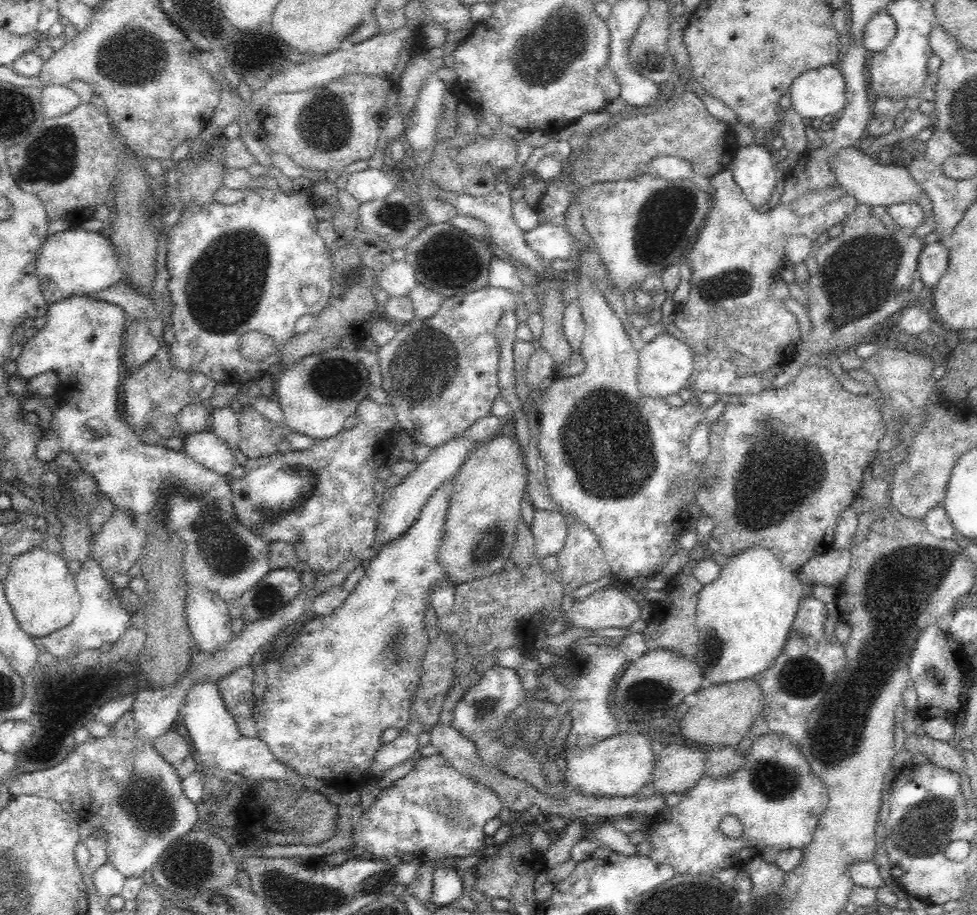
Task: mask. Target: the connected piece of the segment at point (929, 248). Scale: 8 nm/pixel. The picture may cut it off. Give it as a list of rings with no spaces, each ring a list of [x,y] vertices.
[[[930,242],[925,244],[918,258],[918,269],[920,277],[924,282],[926,294],[931,291],[938,283],[938,280],[944,276],[947,270],[950,249],[942,243]]]

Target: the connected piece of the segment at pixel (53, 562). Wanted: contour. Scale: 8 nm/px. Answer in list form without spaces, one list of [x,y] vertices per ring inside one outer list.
[[[34,548],[20,554],[10,564],[3,580],[4,592],[22,632],[34,638],[44,638],[68,626],[80,611],[80,595],[75,585],[75,574],[60,553]]]

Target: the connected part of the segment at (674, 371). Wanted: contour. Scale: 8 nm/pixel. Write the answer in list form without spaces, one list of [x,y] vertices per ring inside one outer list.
[[[660,334],[655,340],[647,343],[639,350],[639,370],[637,387],[645,398],[666,398],[678,394],[685,388],[686,382],[693,371],[692,352],[682,340],[677,340],[672,334]]]

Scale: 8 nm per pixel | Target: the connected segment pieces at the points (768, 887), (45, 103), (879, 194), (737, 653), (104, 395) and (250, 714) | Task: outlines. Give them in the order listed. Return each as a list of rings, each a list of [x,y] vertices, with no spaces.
[[[756,854],[745,865],[742,870],[750,875],[752,881],[752,898],[764,898],[768,894],[774,894],[782,888],[786,871],[782,871],[775,863],[765,862],[761,855]]]
[[[52,84],[43,86],[41,100],[43,116],[56,118],[70,112],[79,105],[79,97],[67,85]]]
[[[858,145],[841,148],[836,151],[829,160],[830,168],[836,177],[837,186],[853,196],[857,204],[868,206],[886,206],[900,204],[908,201],[916,201],[922,192],[920,185],[912,178],[909,169],[893,164],[880,164],[877,157],[871,157],[864,153]]]
[[[750,548],[736,555],[728,558],[729,564],[722,568],[714,582],[703,585],[698,592],[695,625],[699,632],[699,649],[695,661],[703,672],[705,685],[752,679],[768,670],[784,650],[798,607],[804,601],[802,577],[782,567],[782,563],[767,548]]]
[[[74,296],[50,304],[45,315],[43,329],[28,340],[22,354],[16,358],[16,375],[27,379],[46,372],[53,372],[59,380],[55,392],[58,410],[52,413],[52,421],[36,443],[36,458],[47,463],[60,452],[70,452],[80,466],[79,470],[93,474],[99,492],[108,497],[118,508],[128,511],[144,525],[144,531],[152,524],[168,524],[184,543],[184,579],[186,584],[202,585],[230,602],[240,598],[244,592],[255,587],[271,572],[269,543],[241,526],[236,518],[231,495],[231,486],[226,475],[218,474],[204,465],[194,462],[185,449],[178,451],[144,443],[118,414],[118,388],[120,388],[120,362],[122,362],[123,332],[126,313],[114,304],[94,300],[88,296]]]
[[[248,664],[217,680],[227,711],[236,719],[241,736],[250,739],[257,736],[253,676],[252,666]]]

